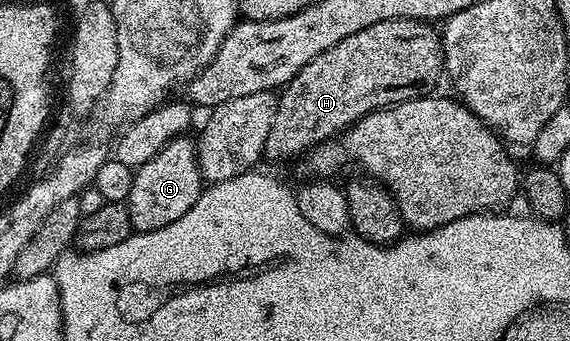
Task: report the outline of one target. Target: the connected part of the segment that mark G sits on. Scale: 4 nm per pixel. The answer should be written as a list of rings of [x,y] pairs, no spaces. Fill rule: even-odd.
[[[188,136],[170,140],[162,152],[154,156],[154,160],[146,160],[146,164],[135,167],[134,188],[130,188],[126,203],[132,217],[133,231],[141,234],[166,228],[166,224],[179,220],[190,212],[190,208],[194,208],[205,188],[206,183],[200,175],[200,165],[196,159],[196,142],[188,139]]]

